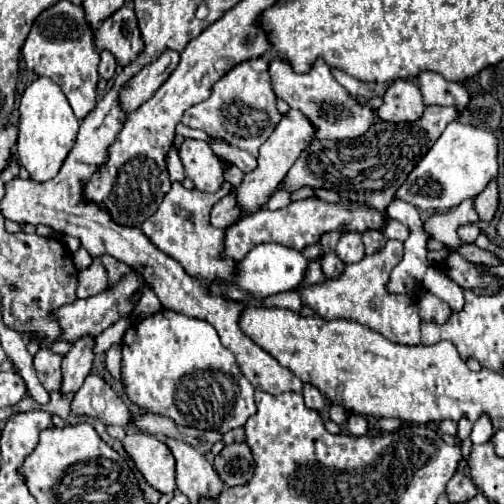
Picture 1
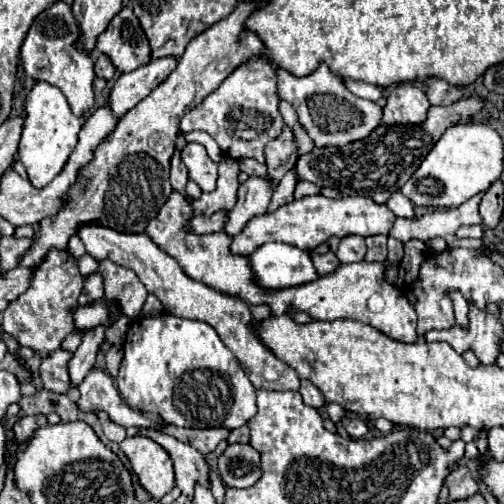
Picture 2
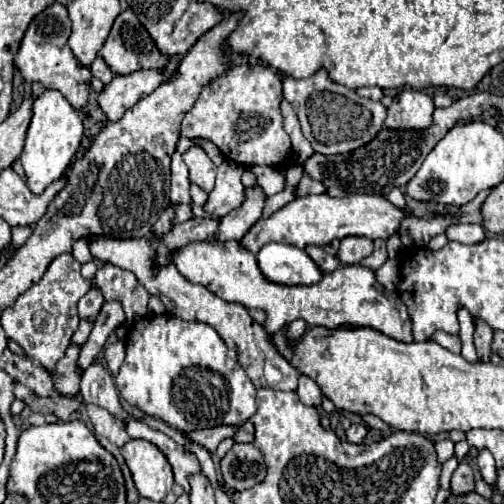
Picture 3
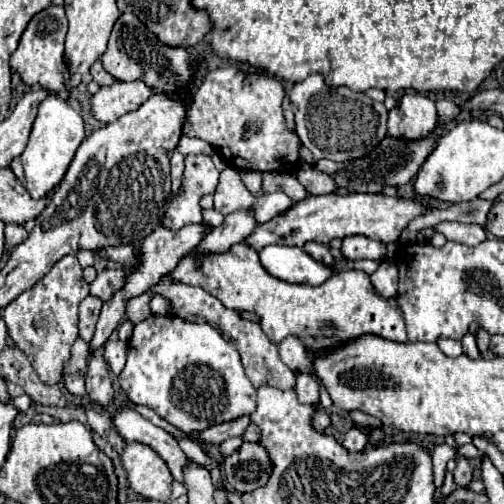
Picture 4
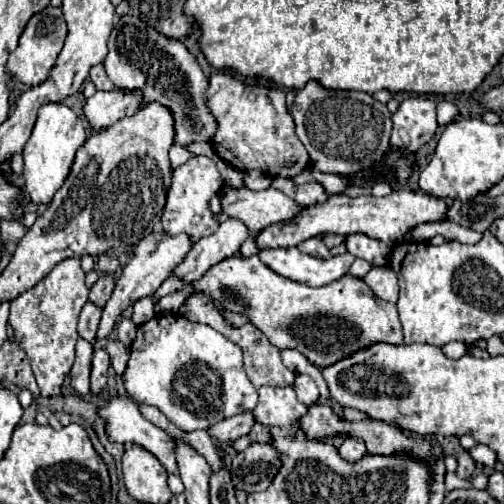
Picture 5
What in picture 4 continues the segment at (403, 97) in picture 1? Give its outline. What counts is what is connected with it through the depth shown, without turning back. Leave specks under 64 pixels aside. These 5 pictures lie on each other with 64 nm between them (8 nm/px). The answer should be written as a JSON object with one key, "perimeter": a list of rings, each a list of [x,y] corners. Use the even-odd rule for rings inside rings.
{"perimeter":[[[406,94],[390,112],[388,134],[392,138],[422,140],[436,128],[436,106],[428,96]]]}

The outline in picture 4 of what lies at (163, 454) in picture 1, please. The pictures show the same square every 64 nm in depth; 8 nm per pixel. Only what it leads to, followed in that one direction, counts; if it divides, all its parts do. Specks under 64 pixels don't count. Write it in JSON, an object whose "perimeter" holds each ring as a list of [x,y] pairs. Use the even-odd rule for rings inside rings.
{"perimeter":[[[140,442],[128,444],[122,452],[122,464],[128,474],[128,484],[138,496],[168,502],[172,474],[152,448]]]}

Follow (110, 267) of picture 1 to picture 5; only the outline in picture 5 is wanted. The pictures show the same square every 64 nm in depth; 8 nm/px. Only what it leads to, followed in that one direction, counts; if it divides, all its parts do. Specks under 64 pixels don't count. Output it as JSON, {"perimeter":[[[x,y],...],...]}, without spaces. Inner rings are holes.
{"perimeter":[[[106,274],[106,276],[100,276],[98,282],[90,288],[88,302],[96,304],[98,308],[104,308],[104,304],[108,302],[112,290],[114,290],[114,280],[112,280],[112,276],[108,276],[108,274]],[[140,298],[136,304],[134,304],[134,314],[132,314],[132,322],[136,326],[148,322],[154,318],[154,304],[150,298]]]}

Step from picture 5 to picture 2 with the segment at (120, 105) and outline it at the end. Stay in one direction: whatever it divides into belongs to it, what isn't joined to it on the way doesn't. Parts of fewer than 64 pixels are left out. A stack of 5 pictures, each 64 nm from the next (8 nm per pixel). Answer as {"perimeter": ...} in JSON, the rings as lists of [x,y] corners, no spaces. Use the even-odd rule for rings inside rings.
{"perimeter":[[[158,58],[128,74],[120,74],[108,96],[108,108],[114,118],[124,116],[142,98],[146,98],[158,84],[162,84],[176,68],[176,58]]]}

